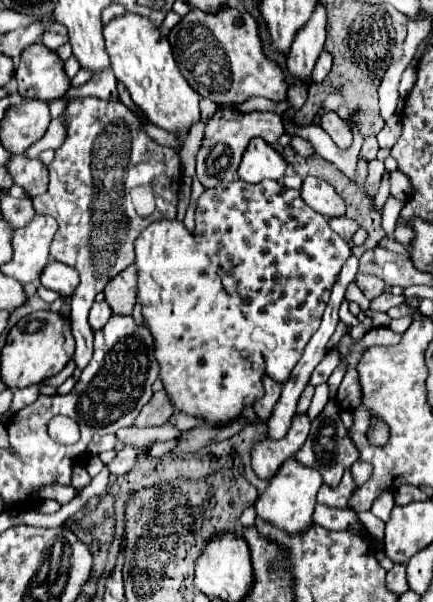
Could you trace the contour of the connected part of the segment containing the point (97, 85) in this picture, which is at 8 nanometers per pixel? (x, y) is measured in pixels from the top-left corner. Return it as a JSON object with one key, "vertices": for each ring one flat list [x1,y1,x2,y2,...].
{"vertices":[[112,69,94,75,88,83,84,83,81,87,70,87,62,99,71,100,86,96,96,96,102,97,102,99,116,99,116,101,120,101,118,87,116,87,116,77,112,75]]}

